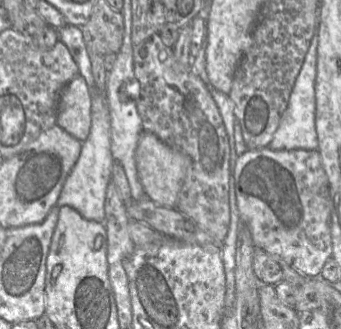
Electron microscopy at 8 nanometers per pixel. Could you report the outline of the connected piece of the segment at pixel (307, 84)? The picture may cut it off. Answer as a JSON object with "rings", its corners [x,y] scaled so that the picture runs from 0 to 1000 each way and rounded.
{"rings":[[[927,55],[921,103],[894,167],[889,198],[865,243],[859,271],[850,286],[845,322],[827,350],[818,383],[801,410],[789,438],[798,456],[927,456],[933,450],[933,416],[924,383],[927,350],[927,298],[924,298],[924,246],[930,219],[930,143],[935,125],[935,73]]]}

